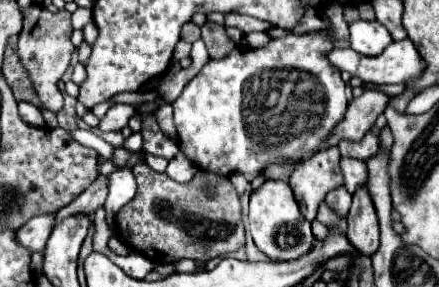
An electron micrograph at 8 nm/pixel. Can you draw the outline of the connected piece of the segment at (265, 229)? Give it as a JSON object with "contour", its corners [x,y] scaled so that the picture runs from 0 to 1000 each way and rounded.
{"contour":[[[608,627],[595,655],[572,676],[567,697],[567,808],[576,822],[581,857],[608,885],[617,906],[672,906],[699,885],[713,864],[713,808],[708,780],[681,732],[681,711],[667,683],[667,662],[645,627]]]}

